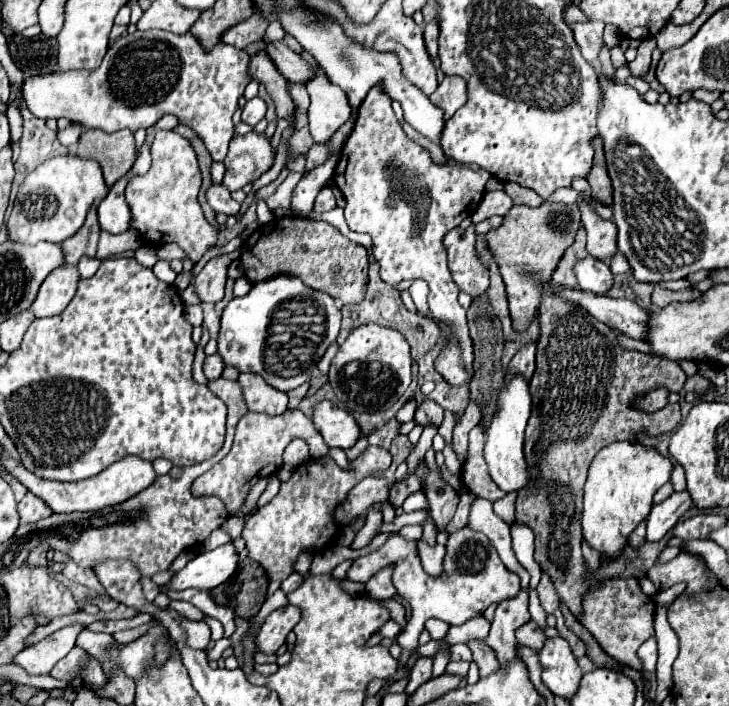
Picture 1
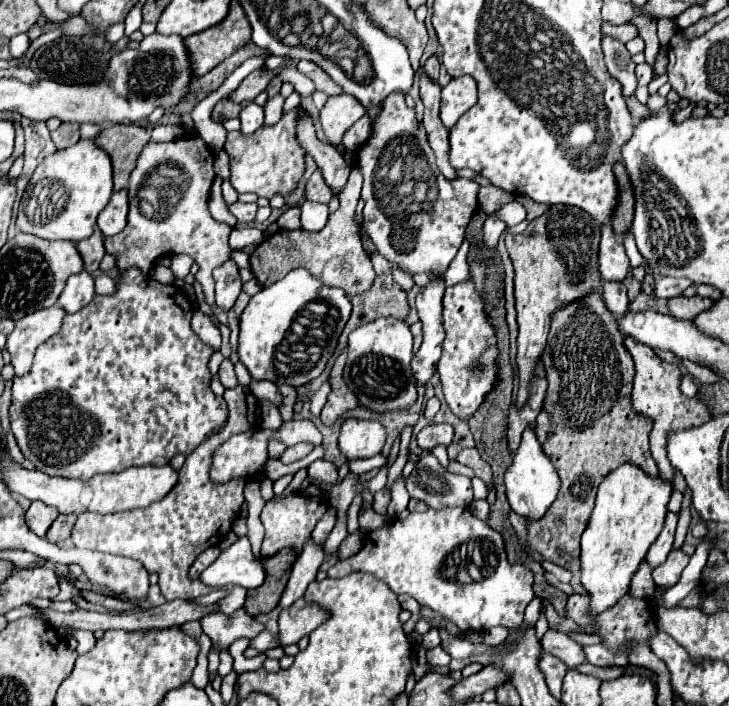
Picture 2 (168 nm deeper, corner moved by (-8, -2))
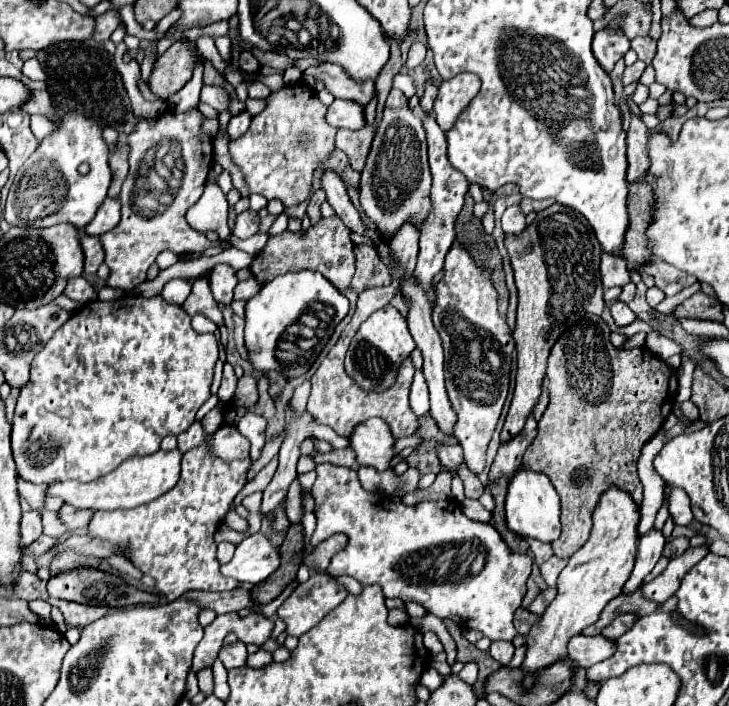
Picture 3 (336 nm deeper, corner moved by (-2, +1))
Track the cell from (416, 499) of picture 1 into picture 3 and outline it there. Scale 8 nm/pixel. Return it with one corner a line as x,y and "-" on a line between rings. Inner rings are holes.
318,464
316,466
318,480
312,488
316,498
316,532
312,536
314,542
322,542
332,534
344,532
348,536
348,544
342,552
338,552
328,572
332,576
352,576
360,584
380,584
384,596
396,596
402,600
414,600
434,616
452,619
462,629
475,629
484,632
490,640
512,640
516,636
516,628
512,624
514,612
520,604
516,600
524,600
526,596
526,580
530,576
532,560
524,554
514,554
500,534
486,522
470,520
456,500
444,502
420,502
414,506
394,504
388,496
378,492
366,492
358,480
358,474
350,468
334,466
334,464

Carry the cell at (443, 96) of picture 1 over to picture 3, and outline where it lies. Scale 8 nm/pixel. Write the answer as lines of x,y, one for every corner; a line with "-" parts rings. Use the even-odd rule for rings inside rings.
458,74
438,86
434,100
434,116
438,126
446,132
458,118
458,114
470,104
480,90
480,78
476,74

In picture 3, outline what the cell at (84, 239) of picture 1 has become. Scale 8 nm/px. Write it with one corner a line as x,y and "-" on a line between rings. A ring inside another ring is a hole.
82,234
80,244
84,250
84,274
96,274
98,266
104,262
104,250
98,236

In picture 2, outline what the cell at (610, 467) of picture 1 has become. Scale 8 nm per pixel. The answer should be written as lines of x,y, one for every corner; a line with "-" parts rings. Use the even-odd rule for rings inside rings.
630,463
620,465
604,477
596,495
594,513
580,541
580,583
590,595
588,615
600,615
600,611
616,605
628,593
632,575
638,571
648,547
662,531
670,495
670,483
660,477
650,479

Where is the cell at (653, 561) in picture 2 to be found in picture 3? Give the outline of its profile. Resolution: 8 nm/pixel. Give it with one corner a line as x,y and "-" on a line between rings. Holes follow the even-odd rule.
652,528
650,532
646,532
642,536
640,546
638,546
638,560
634,564
634,570
632,570
630,578
624,584
624,592
634,592
642,586
644,576
650,574
652,568
656,566
656,562
660,560
664,542
666,542
666,538
664,538
662,530
656,530
656,528

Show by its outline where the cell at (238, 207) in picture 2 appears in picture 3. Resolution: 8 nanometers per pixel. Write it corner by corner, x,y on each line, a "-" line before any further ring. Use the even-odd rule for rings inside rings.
244,210
242,214
238,214
236,226
234,226
232,232
234,232
236,238
250,238
258,232
258,222
260,222
260,218
258,218
256,212

